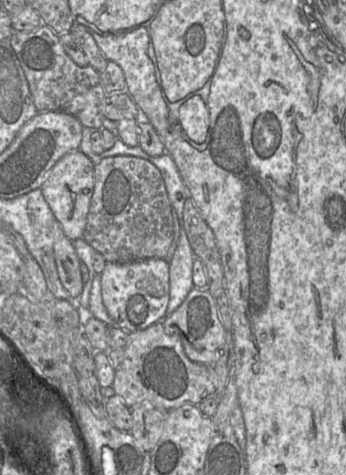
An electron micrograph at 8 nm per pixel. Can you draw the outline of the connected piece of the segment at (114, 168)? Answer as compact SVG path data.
M117 155L103 158L98 164L95 164L94 172L95 185L83 239L89 243L97 252L101 253L107 262L126 263L149 258L166 259L167 251L169 250L173 241L173 218L172 207L168 198L164 180L158 168L146 159L128 155Z

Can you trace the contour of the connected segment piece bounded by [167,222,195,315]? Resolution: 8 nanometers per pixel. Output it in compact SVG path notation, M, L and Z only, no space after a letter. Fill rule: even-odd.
M181 222L177 248L169 260L169 303L167 314L174 312L194 287L192 269L195 256Z

